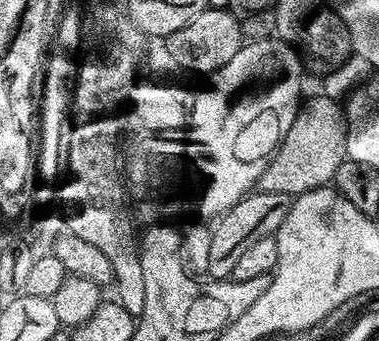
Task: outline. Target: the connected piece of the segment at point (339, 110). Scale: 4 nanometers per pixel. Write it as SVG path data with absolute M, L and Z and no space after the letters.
M318 94L314 100L306 99L297 110L291 130L273 155L273 161L263 170L259 185L262 192L287 194L296 198L316 188L332 185L335 170L344 164L347 157L347 122L345 109L330 96Z

